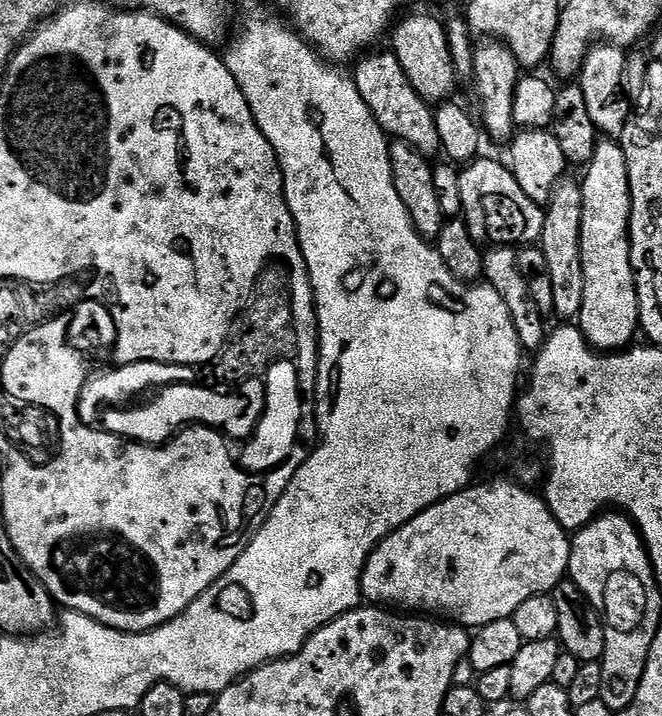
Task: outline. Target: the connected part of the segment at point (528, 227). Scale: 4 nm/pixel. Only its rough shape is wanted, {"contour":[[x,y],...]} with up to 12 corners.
{"contour":[[507,163],[461,171],[462,220],[480,246],[532,246],[545,209]]}

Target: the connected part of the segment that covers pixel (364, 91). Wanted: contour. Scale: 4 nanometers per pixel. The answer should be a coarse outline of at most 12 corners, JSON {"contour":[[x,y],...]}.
{"contour":[[395,52],[365,55],[354,79],[385,136],[440,152],[433,105]]}

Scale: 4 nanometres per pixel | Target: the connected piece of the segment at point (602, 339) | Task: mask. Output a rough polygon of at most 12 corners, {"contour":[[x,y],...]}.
{"contour":[[601,139],[583,172],[578,327],[627,349],[640,328],[626,154]]}

